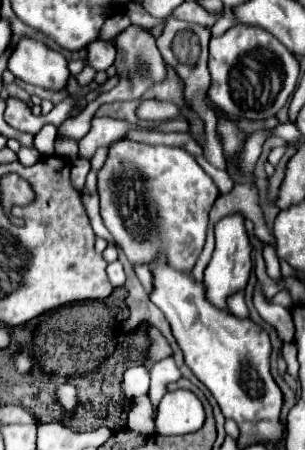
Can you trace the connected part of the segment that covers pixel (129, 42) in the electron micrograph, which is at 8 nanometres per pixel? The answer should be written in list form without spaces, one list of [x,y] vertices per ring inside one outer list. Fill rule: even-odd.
[[[130,25],[124,31],[120,31],[114,39],[112,39],[114,47],[116,47],[116,75],[118,75],[118,85],[106,93],[102,93],[98,99],[100,103],[114,103],[114,101],[134,101],[134,99],[142,99],[144,93],[148,93],[154,85],[166,81],[166,63],[156,47],[156,37],[152,35],[150,29],[138,27],[138,25]]]

